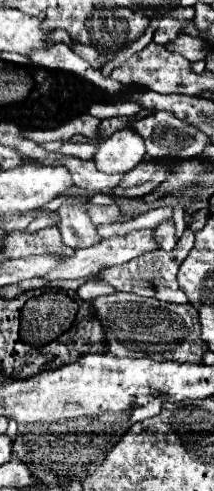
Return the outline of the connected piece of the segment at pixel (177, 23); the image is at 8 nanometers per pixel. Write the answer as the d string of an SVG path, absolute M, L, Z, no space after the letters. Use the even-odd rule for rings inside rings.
M167 17L167 19L151 19L149 27L145 29L145 35L139 37L139 41L133 43L131 47L127 47L127 49L123 49L121 53L117 53L117 57L115 57L113 61L109 61L109 63L101 69L103 75L107 77L107 75L113 71L113 67L117 67L117 65L121 63L121 59L123 59L123 61L129 59L135 51L143 49L143 47L149 45L151 41L153 41L153 43L161 43L161 45L173 43L173 41L183 33L183 27L185 27L187 23L191 23L191 19L175 19L175 17Z

